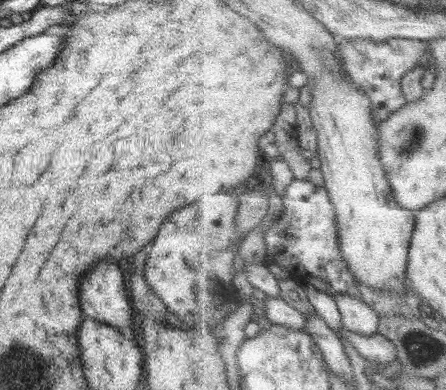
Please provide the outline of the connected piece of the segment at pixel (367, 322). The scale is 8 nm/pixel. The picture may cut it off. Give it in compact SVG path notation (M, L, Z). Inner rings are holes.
M351 294L336 296L339 302L346 328L352 332L360 332L365 336L374 336L380 333L381 316L367 301Z

